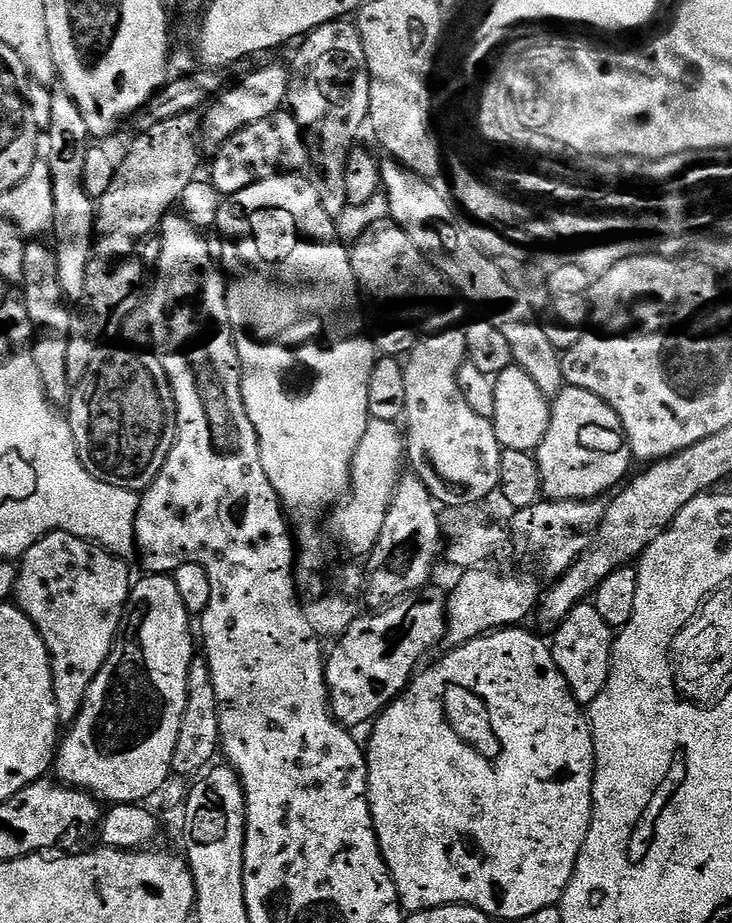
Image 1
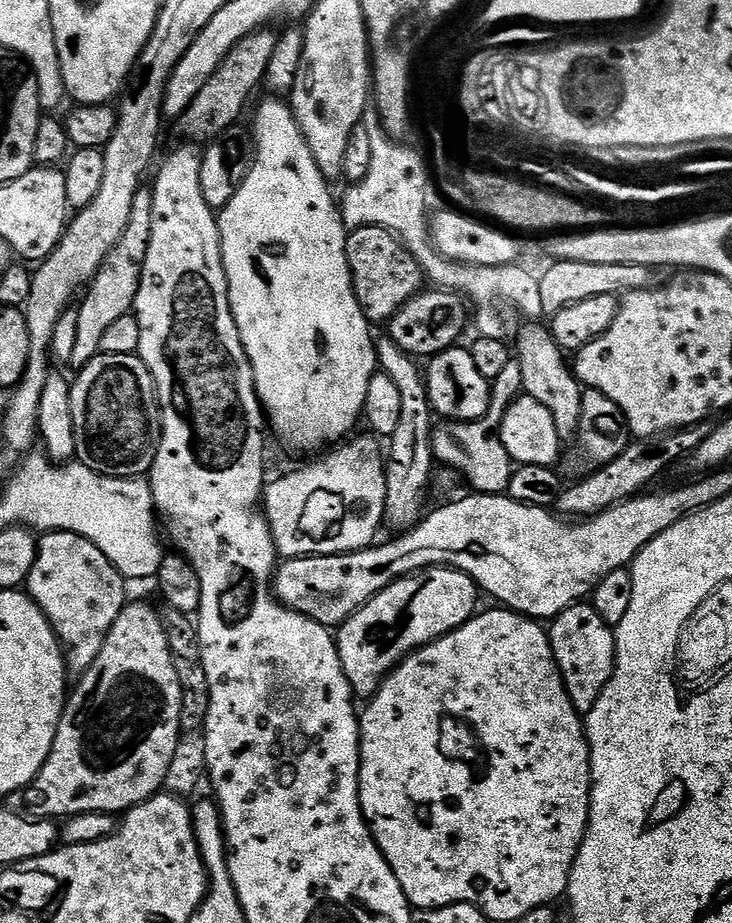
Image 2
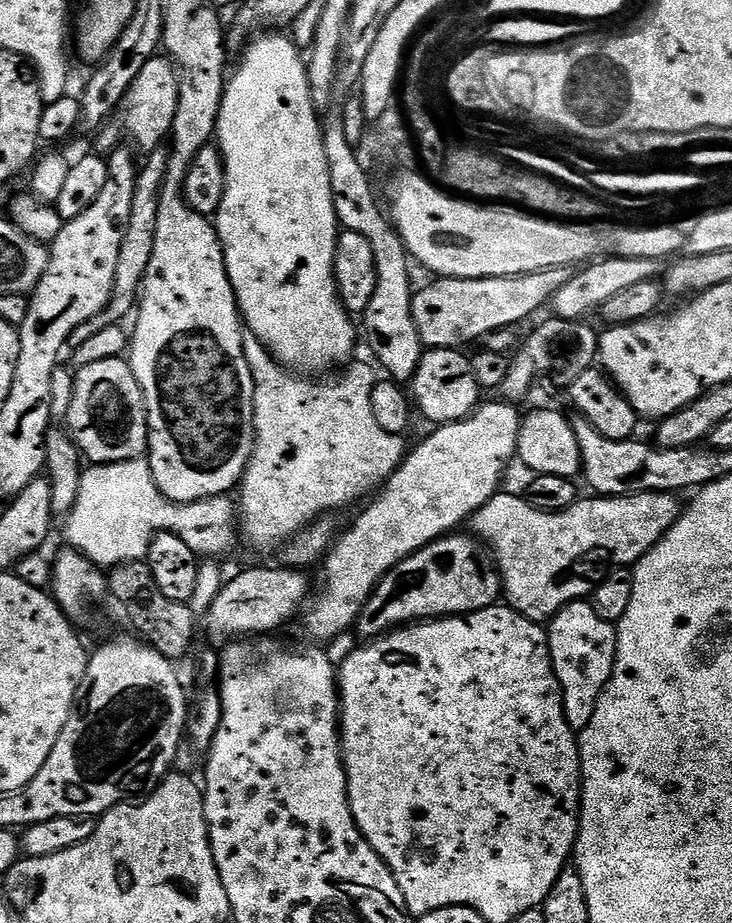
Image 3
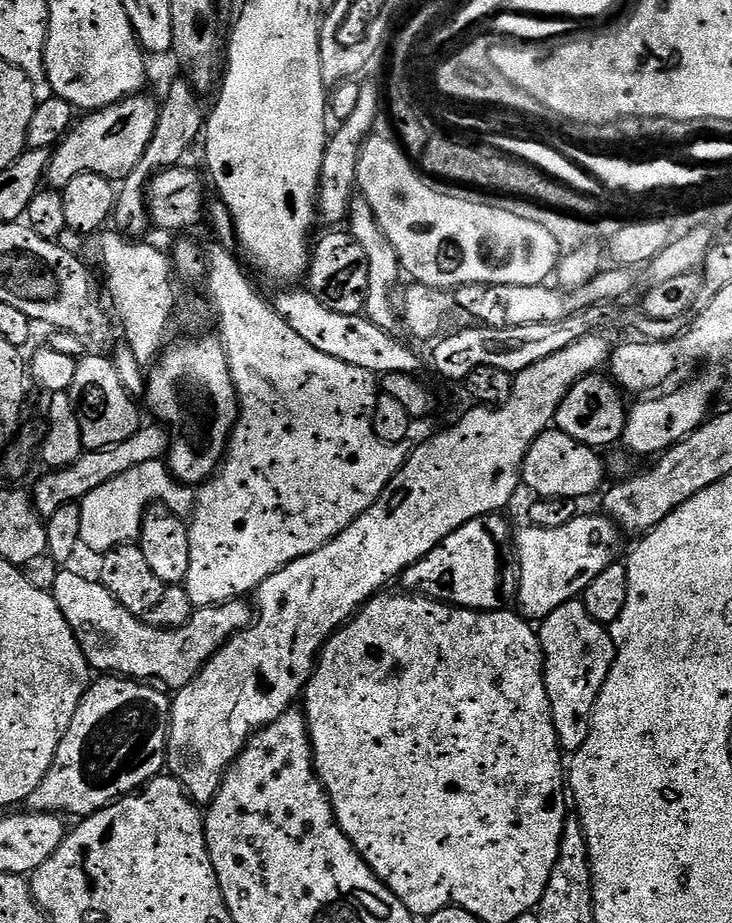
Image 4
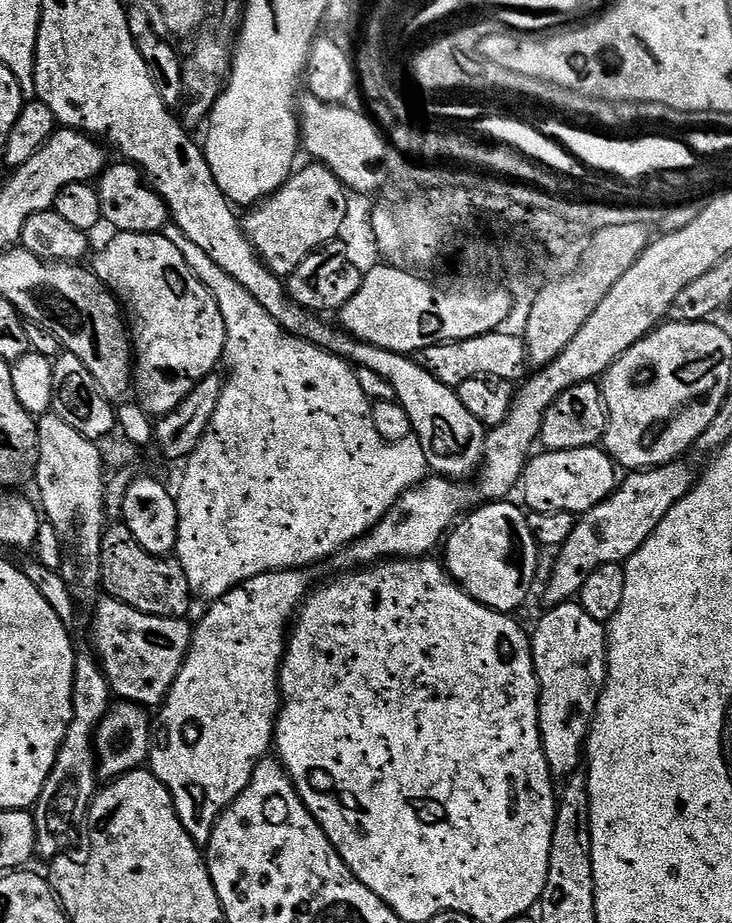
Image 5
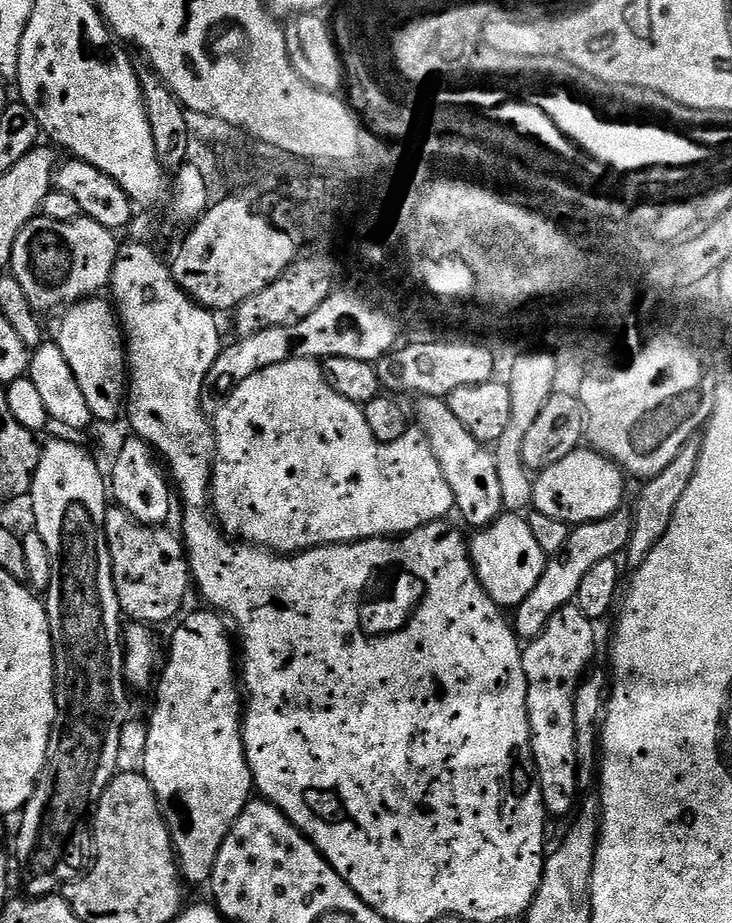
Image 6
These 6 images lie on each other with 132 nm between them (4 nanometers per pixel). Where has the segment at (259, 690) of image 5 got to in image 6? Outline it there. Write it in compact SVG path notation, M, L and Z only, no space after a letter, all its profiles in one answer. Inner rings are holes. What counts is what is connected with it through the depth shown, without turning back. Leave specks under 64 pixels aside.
M189 611L172 632L172 649L169 652L167 649L166 663L158 676L160 690L156 710L144 740L142 771L158 798L164 821L168 823L181 877L187 883L189 880L192 884L207 885L212 879L214 864L218 862L222 842L226 842L234 822L253 799L254 785L244 749L242 684L238 679L238 652L232 649L234 636L228 633L225 617L219 611L204 611L208 612Z

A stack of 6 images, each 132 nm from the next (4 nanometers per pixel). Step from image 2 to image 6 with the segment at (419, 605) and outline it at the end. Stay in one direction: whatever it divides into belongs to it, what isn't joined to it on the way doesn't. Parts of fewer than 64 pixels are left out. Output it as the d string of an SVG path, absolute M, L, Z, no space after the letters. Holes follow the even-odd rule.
M501 514L489 528L479 529L475 533L476 537L471 537L470 551L472 553L472 565L474 566L478 578L482 582L484 592L502 610L515 610L519 604L538 586L538 578L542 578L546 557L542 546L538 546L534 539L534 533L530 530L527 519L520 514Z

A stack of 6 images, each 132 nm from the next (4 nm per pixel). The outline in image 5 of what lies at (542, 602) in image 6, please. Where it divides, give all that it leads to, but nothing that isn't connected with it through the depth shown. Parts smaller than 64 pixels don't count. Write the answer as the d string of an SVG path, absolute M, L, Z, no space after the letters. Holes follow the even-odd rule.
M673 462L664 464L660 468L649 468L647 470L636 470L619 481L615 492L606 497L598 506L594 506L589 512L583 513L577 519L574 530L570 534L568 541L555 553L556 565L552 568L552 577L548 580L548 585L544 588L545 605L555 606L558 604L567 604L575 601L580 595L584 585L584 577L587 573L598 570L603 564L623 564L650 538L650 534L666 518L666 514L686 494L692 491L693 484L696 483L697 473L692 473L692 468L685 462Z

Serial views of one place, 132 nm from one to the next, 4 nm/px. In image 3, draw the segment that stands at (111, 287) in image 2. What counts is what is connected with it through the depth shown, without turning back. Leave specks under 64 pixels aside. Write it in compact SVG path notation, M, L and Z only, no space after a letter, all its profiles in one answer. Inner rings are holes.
M167 147L155 148L153 152L147 153L148 160L139 165L136 173L136 185L134 186L134 206L130 206L130 226L126 226L126 234L122 238L122 250L118 250L118 270L114 270L114 290L110 302L90 322L78 326L74 334L70 334L68 348L76 349L83 346L94 334L99 334L107 327L123 325L124 319L133 315L138 304L140 288L144 285L146 270L150 266L150 254L154 254L154 234L158 230L158 206L162 186L166 178L168 166Z

